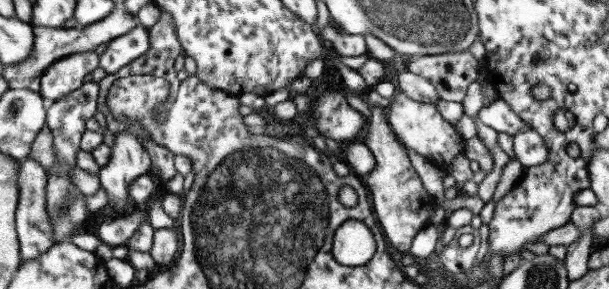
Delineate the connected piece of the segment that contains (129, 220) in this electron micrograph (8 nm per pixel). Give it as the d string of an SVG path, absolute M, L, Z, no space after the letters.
M137 208L133 213L120 215L110 223L101 224L96 235L106 244L126 245L128 239L146 221L149 221L147 208Z

